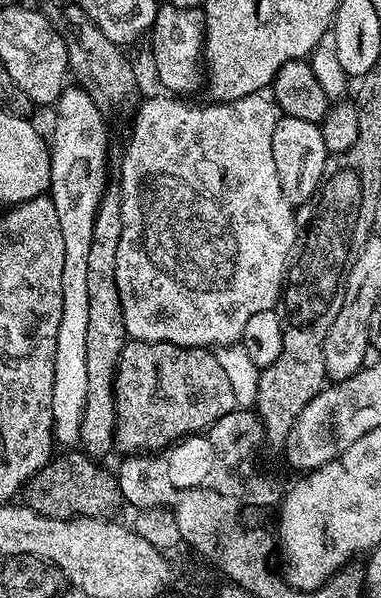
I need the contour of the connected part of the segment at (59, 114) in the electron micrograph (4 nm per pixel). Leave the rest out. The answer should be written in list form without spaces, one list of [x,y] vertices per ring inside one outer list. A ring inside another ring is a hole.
[[[83,86],[65,87],[54,105],[56,125],[50,136],[50,195],[58,213],[58,222],[62,228],[62,240],[65,243],[66,257],[62,272],[63,310],[76,320],[89,320],[89,290],[87,289],[87,263],[90,247],[93,245],[93,230],[97,211],[105,199],[104,187],[108,184],[108,124],[106,116],[94,104],[94,98]]]

